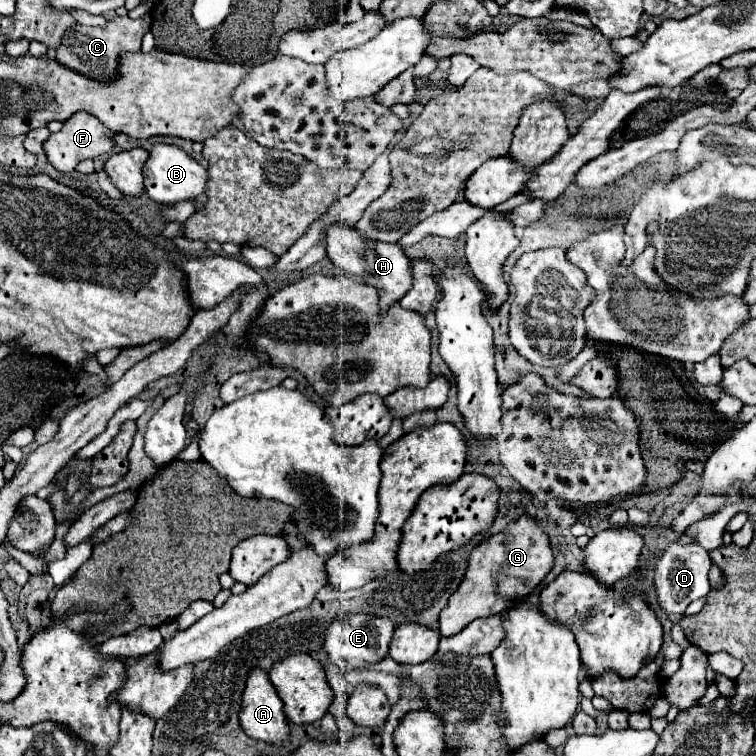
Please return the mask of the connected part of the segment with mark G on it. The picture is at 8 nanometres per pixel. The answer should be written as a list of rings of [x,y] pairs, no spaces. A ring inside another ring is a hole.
[[[520,515],[506,525],[502,533],[496,533],[478,543],[468,557],[466,575],[450,597],[448,605],[440,613],[440,635],[450,637],[462,631],[470,621],[478,617],[490,617],[502,613],[506,599],[518,599],[518,595],[530,595],[538,583],[548,575],[554,563],[554,551],[542,525],[530,515]]]

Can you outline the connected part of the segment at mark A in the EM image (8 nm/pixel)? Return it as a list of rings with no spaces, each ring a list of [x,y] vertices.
[[[252,669],[246,677],[246,687],[242,693],[240,723],[246,733],[254,739],[268,743],[284,743],[288,739],[288,719],[284,715],[284,703],[276,695],[268,673],[262,669]]]

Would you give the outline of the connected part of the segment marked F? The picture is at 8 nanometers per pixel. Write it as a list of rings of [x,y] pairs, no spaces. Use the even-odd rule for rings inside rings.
[[[78,113],[78,115],[72,115],[62,131],[58,133],[52,133],[50,139],[44,143],[44,151],[46,151],[46,157],[48,161],[58,169],[58,171],[74,171],[74,167],[82,161],[82,159],[94,159],[98,155],[104,155],[104,153],[112,153],[114,147],[116,147],[116,137],[120,133],[116,131],[110,131],[106,125],[102,125],[94,115],[86,115],[86,113]]]

